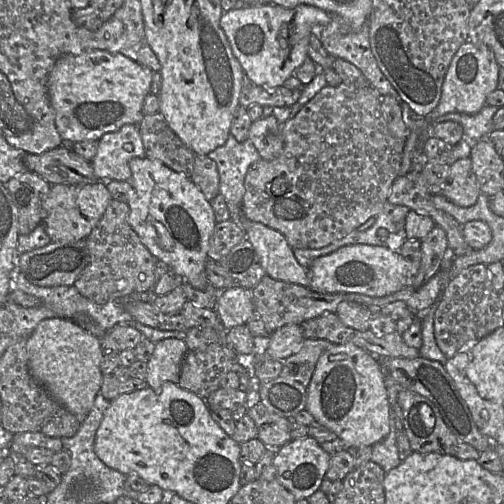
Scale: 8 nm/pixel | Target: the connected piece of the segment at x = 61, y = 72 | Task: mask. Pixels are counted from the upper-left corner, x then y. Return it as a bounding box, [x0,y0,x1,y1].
[47,50,152,145]

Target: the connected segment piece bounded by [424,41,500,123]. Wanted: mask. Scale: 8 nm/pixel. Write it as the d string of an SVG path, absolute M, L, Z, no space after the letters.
M469 41L465 42L452 58L442 84L442 94L437 107L432 111L429 117L424 118L428 118L431 123L435 123L437 118L449 113L477 114L486 105L487 96L498 89L499 68L494 54L486 45L473 44Z

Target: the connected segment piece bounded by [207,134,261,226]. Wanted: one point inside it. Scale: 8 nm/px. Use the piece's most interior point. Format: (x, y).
(233, 159)

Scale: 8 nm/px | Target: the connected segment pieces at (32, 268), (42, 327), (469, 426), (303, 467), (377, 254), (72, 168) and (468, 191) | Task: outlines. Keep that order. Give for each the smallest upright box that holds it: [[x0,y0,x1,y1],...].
[[17,239,89,286],[27,318,103,421],[377,357,492,452],[274,436,330,499],[307,244,409,297],[23,145,101,185],[440,157,480,208]]

